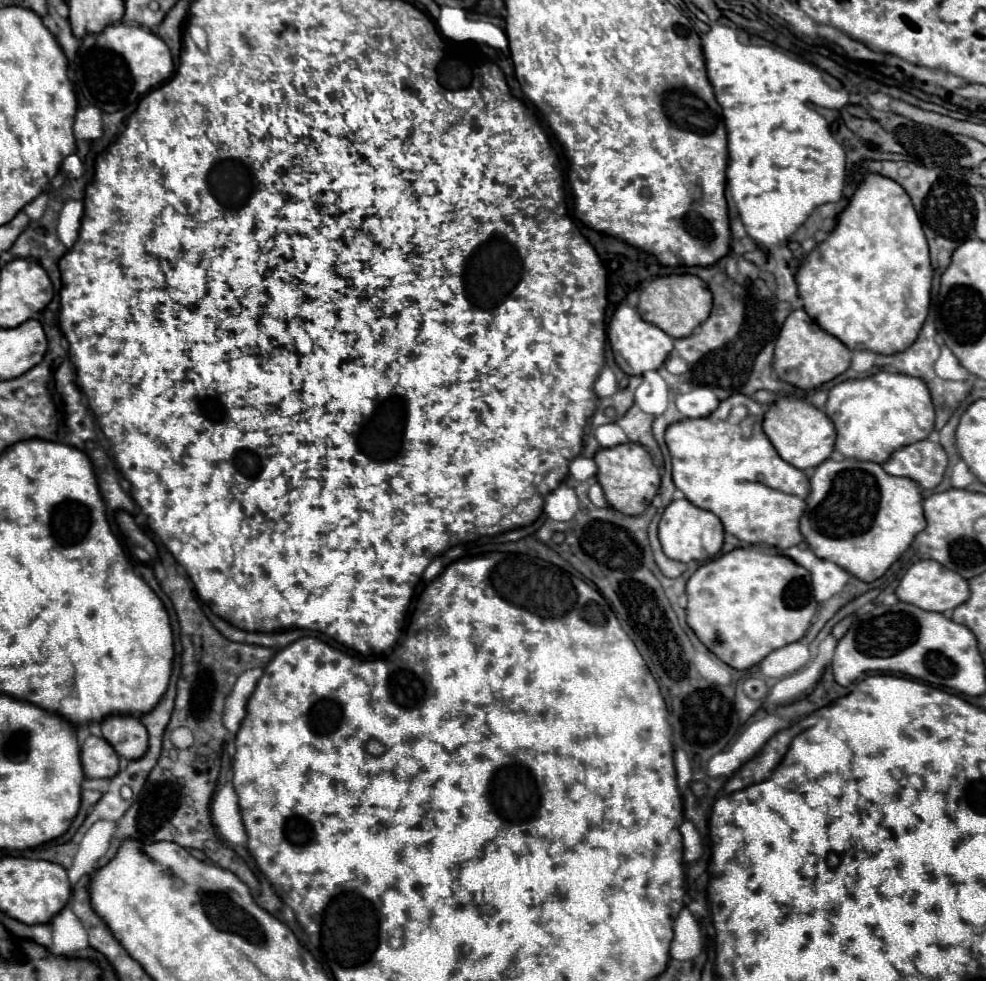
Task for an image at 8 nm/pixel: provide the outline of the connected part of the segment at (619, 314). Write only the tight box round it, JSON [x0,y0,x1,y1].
[607,301,673,375]

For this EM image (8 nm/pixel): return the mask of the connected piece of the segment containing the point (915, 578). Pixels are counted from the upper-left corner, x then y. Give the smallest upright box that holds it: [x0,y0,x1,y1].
[897,559,969,613]

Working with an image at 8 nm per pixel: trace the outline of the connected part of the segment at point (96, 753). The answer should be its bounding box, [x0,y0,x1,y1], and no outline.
[81,735,119,779]

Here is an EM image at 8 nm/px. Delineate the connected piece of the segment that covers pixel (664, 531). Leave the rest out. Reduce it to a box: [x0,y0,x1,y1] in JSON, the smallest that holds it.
[659,499,725,563]

